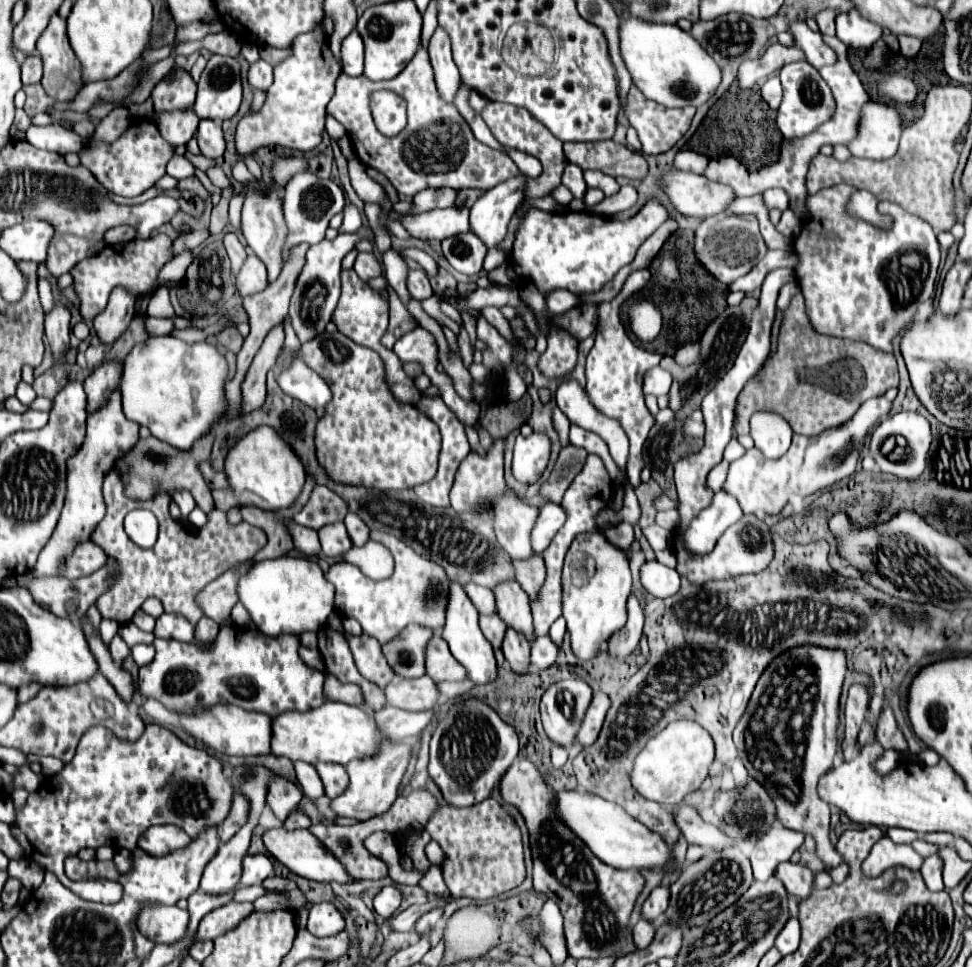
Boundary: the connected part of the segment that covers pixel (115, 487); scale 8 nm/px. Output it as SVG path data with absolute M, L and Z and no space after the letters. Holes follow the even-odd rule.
M112 469L104 479L104 501L106 501L106 517L100 521L96 531L92 533L92 541L100 545L108 557L116 557L120 561L120 577L116 583L96 601L102 617L114 619L118 623L128 623L132 615L142 607L148 597L158 597L168 613L180 613L192 625L204 617L202 609L196 603L196 595L218 575L228 571L240 561L252 559L268 541L266 533L250 523L232 525L226 519L226 513L214 509L208 513L208 522L197 533L188 533L182 523L174 521L168 513L168 495L158 495L150 501L132 501L124 497L124 483L120 475ZM132 509L148 509L156 515L160 523L158 541L152 549L142 549L124 531L124 517Z

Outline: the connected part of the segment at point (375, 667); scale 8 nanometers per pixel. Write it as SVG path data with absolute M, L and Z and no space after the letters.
M346 633L346 639L350 643L350 649L352 649L358 671L368 681L372 681L380 689L384 689L384 685L398 679L398 675L392 671L392 667L388 665L386 657L382 653L382 645L376 639L372 639L368 635L354 637L354 635L348 635L348 633Z

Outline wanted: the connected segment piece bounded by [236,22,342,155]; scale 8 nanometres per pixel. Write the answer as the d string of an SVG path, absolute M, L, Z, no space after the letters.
M320 22L313 31L296 37L296 41L292 43L292 57L288 57L284 63L274 67L274 85L270 85L270 89L266 91L264 107L260 109L260 113L244 115L238 123L236 155L250 155L256 149L266 147L266 145L282 145L282 147L296 149L296 151L310 151L322 141L324 123L326 123L326 105L334 95L334 83L338 75L342 73L342 65L340 61L334 59L329 48L328 37L326 36L325 41L325 34L321 26Z

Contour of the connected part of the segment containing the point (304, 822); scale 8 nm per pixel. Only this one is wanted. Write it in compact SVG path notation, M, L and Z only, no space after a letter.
M292 811L290 815L288 815L288 819L284 821L284 827L288 827L288 829L292 829L292 827L310 827L312 825L312 821L310 821L310 817L306 815L306 813L300 813L300 811Z

